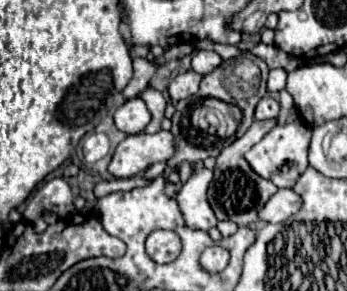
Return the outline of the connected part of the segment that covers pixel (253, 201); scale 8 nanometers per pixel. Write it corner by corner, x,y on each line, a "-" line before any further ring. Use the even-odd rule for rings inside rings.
270,118
270,120
262,120
262,122
254,122
248,132
234,140
226,150
220,152
220,156
216,158
216,166
214,166
214,180
210,182
210,190
208,190
208,200
210,206
216,214
218,220
232,220
238,226
246,226
258,220
258,210
268,202
268,198
278,190
270,180
260,178
258,174
254,174
254,170
250,170
248,162
244,162
244,152
250,150
256,142
260,142
274,126
276,126
278,118

